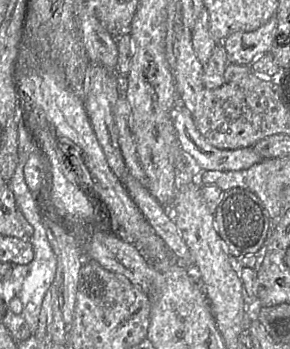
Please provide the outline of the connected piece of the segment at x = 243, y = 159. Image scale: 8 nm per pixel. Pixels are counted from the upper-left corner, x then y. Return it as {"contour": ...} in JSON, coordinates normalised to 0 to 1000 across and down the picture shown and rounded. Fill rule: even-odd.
{"contour":[[[610,269],[593,335],[628,436],[700,493],[838,487],[907,458],[869,421],[772,430],[728,415],[693,384],[662,324]]]}

